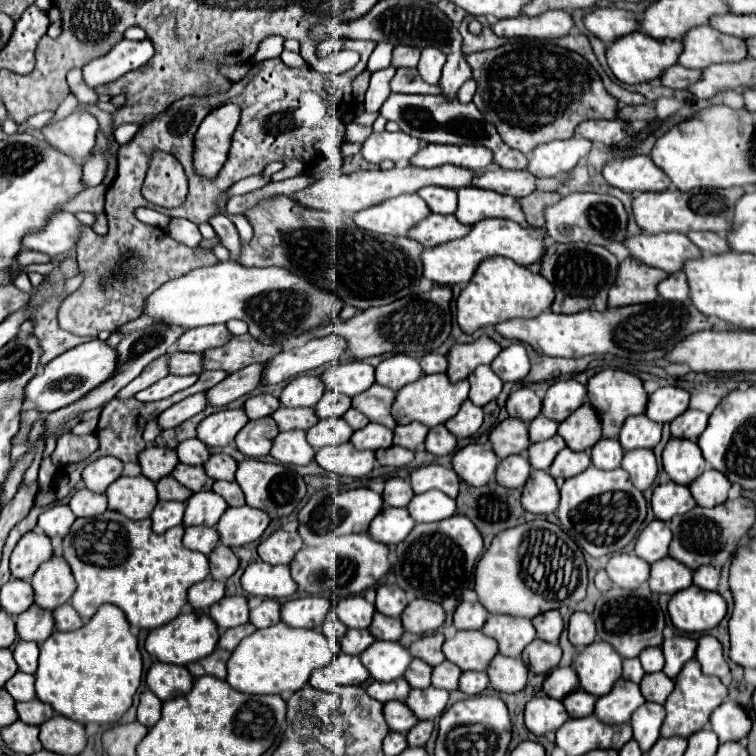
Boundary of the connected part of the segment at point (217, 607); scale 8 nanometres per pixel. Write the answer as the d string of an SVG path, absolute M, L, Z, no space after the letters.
M226 596L210 608L210 618L218 624L220 632L248 622L248 602L242 596Z

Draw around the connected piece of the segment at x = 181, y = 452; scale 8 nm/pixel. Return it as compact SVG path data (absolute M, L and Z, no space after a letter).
M198 438L184 440L182 444L178 444L176 452L178 452L180 462L182 462L182 464L188 464L188 466L198 466L198 464L204 464L204 462L210 458L208 446L206 446L202 440L198 440Z

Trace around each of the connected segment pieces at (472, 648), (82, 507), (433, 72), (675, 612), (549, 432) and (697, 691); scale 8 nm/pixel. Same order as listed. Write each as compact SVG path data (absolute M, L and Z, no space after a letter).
M460 630L444 642L444 656L460 670L486 670L498 652L498 644L480 630Z
M82 488L82 490L76 490L76 494L72 496L68 506L72 508L72 512L76 516L90 518L90 516L98 516L98 514L106 512L108 502L106 502L104 494L94 494L88 488Z
M428 46L422 50L422 58L418 62L418 72L428 84L438 84L444 62L446 62L446 56L438 48Z
M690 586L670 598L668 614L682 632L706 632L726 616L726 600L718 592Z
M540 414L530 422L530 442L548 440L556 434L556 430L558 430L558 422L554 422L554 420Z
M698 660L686 662L684 668L682 668L682 672L680 672L678 678L676 678L674 692L668 696L668 700L666 700L666 704L664 704L664 708L666 708L666 720L664 720L664 724L662 724L660 734L662 734L664 738L670 738L670 736L688 738L690 734L694 734L694 732L698 732L698 730L702 730L702 728L708 726L710 714L712 714L714 708L718 708L726 698L728 698L728 688L720 682L720 678L702 674Z

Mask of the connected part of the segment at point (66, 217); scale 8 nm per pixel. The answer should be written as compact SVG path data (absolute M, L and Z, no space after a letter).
M58 212L48 220L48 224L46 224L46 228L42 232L24 236L22 244L28 250L44 252L48 256L70 252L72 248L76 248L82 226L84 224L74 214Z

